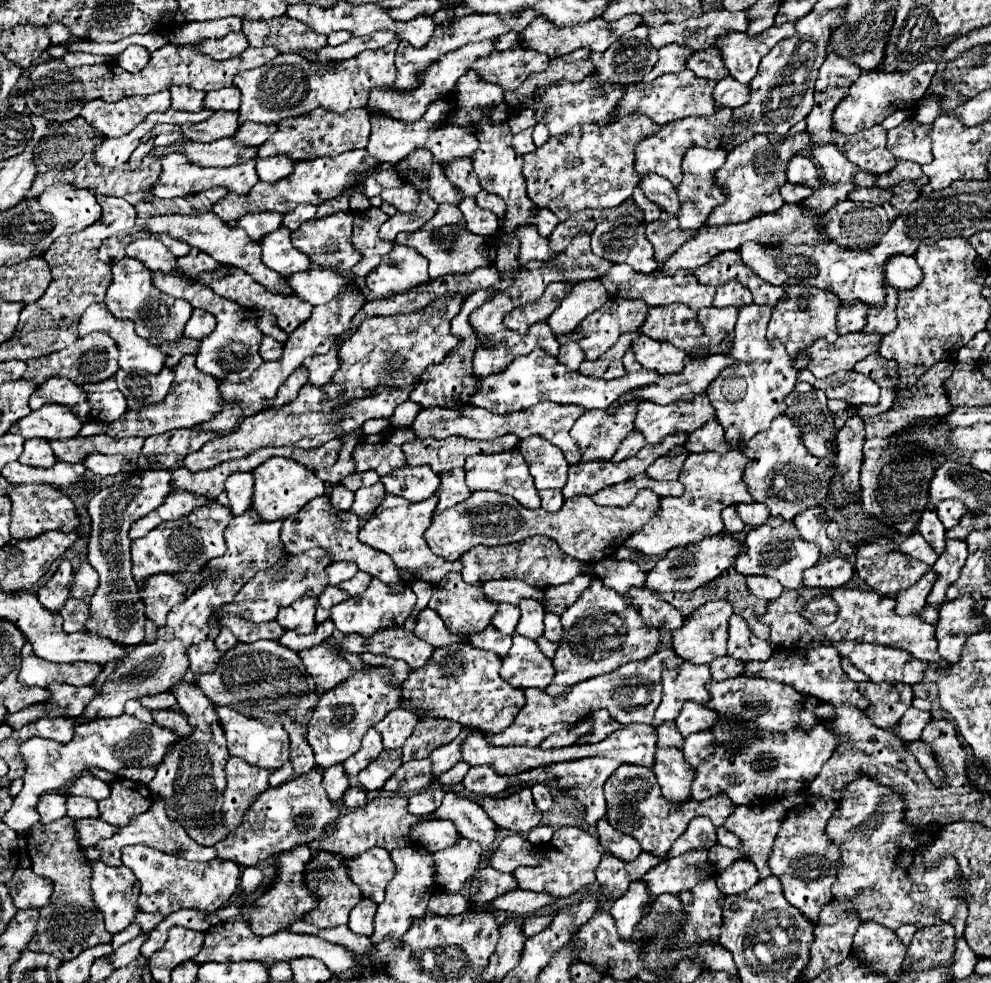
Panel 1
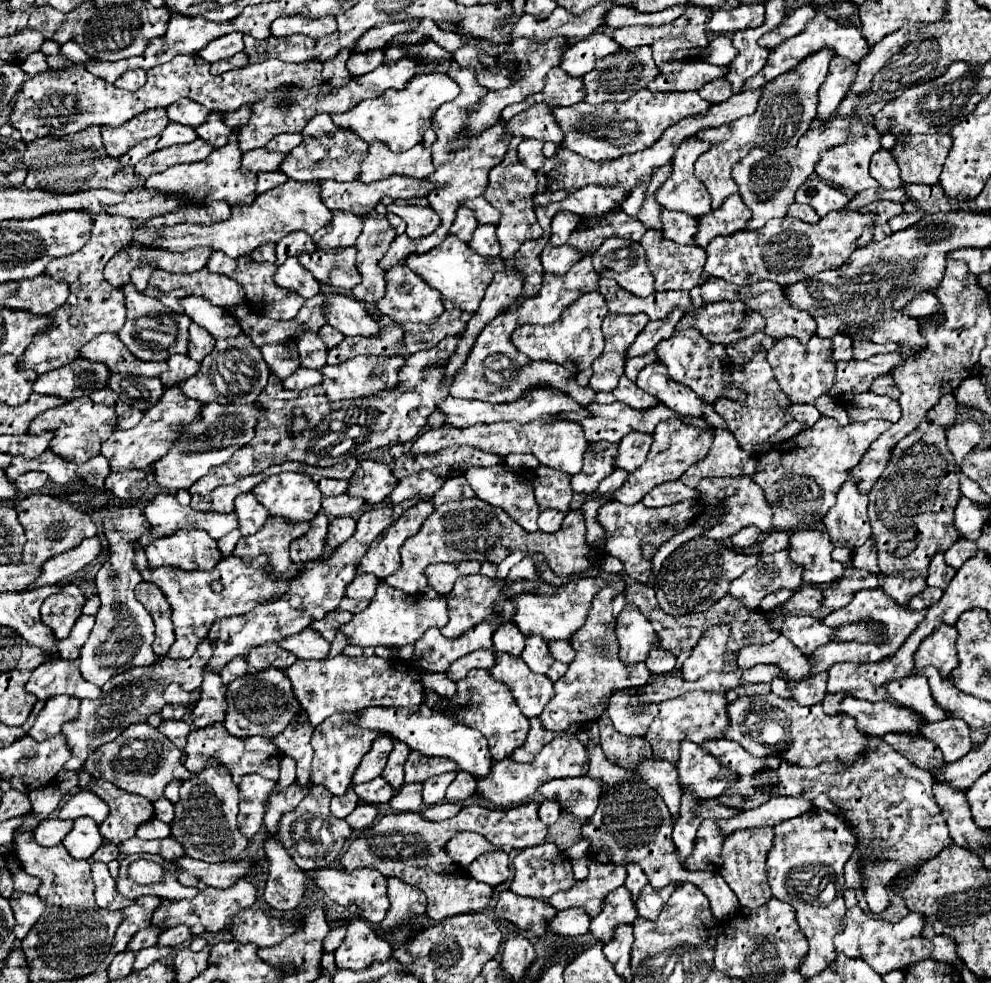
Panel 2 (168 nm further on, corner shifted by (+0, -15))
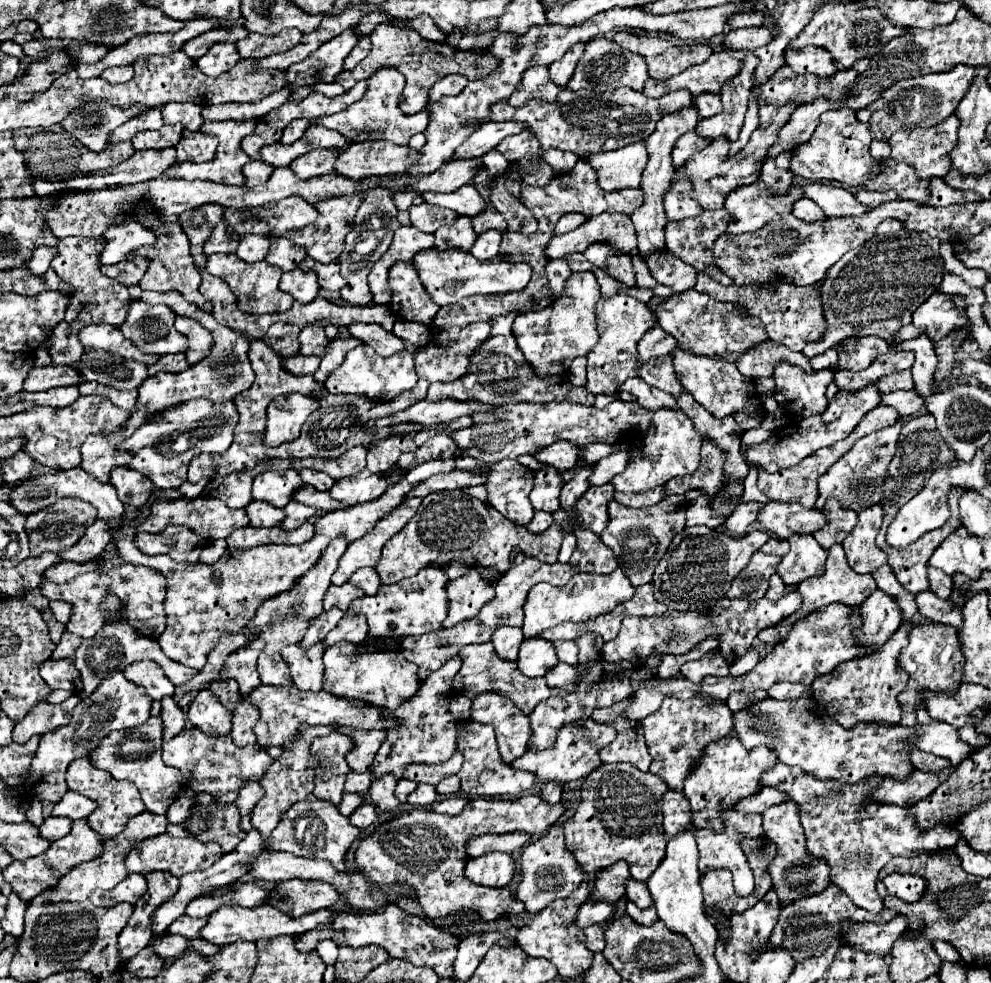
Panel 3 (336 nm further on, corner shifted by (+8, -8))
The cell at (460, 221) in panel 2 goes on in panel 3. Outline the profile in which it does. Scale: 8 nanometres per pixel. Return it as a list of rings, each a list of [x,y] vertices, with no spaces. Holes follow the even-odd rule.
[[[459,216],[455,224],[443,226],[435,232],[435,248],[437,250],[449,250],[449,248],[459,248],[469,252],[471,246],[475,244],[477,234],[471,228],[471,220],[467,216]]]

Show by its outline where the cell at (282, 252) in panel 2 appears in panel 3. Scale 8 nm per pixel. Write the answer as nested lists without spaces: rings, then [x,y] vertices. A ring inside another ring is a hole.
[[[273,238],[271,240],[271,248],[267,254],[267,262],[281,268],[283,272],[289,272],[293,268],[299,266],[299,262],[307,256],[305,250],[297,248],[293,242],[285,240],[285,238]]]

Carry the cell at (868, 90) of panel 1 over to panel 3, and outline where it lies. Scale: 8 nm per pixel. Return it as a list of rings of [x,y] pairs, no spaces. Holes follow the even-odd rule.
[[[783,152],[777,158],[771,158],[765,162],[765,166],[759,172],[759,178],[767,184],[769,192],[779,194],[779,192],[787,192],[787,188],[793,182],[793,174],[789,172],[789,160],[791,160],[791,152]]]

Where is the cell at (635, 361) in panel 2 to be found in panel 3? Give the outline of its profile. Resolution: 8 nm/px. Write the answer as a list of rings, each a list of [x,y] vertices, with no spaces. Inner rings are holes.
[[[661,326],[649,330],[641,344],[637,346],[639,350],[639,364],[643,364],[645,360],[657,358],[657,356],[667,356],[673,352],[673,348],[677,346],[677,340],[673,340],[673,336],[669,332],[665,332]]]

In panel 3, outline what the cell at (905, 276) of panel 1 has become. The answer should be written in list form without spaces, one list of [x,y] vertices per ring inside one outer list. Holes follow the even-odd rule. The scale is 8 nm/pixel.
[[[935,292],[913,312],[913,324],[917,328],[927,328],[927,336],[933,342],[949,336],[957,328],[971,328],[969,318],[959,312],[953,300],[943,292]]]

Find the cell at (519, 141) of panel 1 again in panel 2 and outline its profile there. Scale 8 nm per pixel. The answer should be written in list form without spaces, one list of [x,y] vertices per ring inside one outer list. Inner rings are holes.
[[[523,139],[519,143],[519,147],[517,147],[521,163],[525,167],[533,169],[533,171],[539,171],[543,167],[543,161],[545,161],[541,149],[543,149],[543,143],[541,141],[537,141],[537,139]]]

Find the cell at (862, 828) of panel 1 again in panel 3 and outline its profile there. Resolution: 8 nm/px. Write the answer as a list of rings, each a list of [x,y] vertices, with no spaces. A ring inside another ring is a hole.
[[[901,914],[889,924],[853,924],[849,934],[845,936],[845,944],[885,956],[891,950],[893,942],[901,936],[901,932],[905,932],[905,928],[907,918]]]

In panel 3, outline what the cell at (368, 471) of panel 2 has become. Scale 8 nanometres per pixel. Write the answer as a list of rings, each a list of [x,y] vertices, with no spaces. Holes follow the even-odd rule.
[[[365,468],[365,472],[359,472],[357,476],[351,476],[349,480],[339,480],[329,490],[331,496],[347,506],[355,506],[361,502],[371,502],[379,498],[387,490],[387,478],[383,474],[373,474]]]

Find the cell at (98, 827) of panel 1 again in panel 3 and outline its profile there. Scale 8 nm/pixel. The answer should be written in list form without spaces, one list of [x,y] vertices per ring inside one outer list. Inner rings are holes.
[[[169,824],[165,834],[143,840],[141,844],[137,844],[137,848],[133,848],[133,852],[131,852],[131,872],[147,874],[147,872],[153,872],[153,870],[163,870],[163,872],[171,872],[173,876],[181,878],[189,872],[197,872],[197,870],[205,870],[205,868],[213,866],[219,858],[221,858],[221,848],[217,844],[199,842],[187,830],[185,824]]]

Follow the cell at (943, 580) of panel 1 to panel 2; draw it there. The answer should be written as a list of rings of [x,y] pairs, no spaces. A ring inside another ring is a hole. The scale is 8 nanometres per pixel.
[[[941,623],[935,631],[925,637],[915,653],[915,667],[933,665],[941,671],[941,675],[949,677],[953,667],[957,667],[957,651],[955,651],[957,629]]]

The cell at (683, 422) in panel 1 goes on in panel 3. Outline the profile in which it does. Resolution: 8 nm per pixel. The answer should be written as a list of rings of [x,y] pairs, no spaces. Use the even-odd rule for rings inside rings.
[[[617,450],[615,454],[599,460],[599,464],[595,464],[591,476],[589,476],[589,484],[591,486],[601,486],[611,482],[611,478],[619,472],[625,470],[625,464],[629,460],[629,454],[625,450]]]

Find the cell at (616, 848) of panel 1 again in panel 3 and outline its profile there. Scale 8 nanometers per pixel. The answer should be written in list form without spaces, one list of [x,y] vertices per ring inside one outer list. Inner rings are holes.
[[[633,878],[627,880],[627,900],[637,904],[639,908],[649,908],[653,906],[653,898],[649,894],[649,888],[645,882],[637,882]]]

